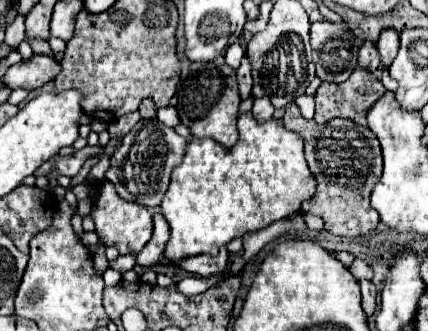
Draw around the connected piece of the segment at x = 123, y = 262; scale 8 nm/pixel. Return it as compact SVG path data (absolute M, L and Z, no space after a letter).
M127 254L127 256L119 256L117 260L111 262L111 268L117 270L117 272L121 272L121 274L133 270L133 266L135 266L135 256L131 256L131 254Z

